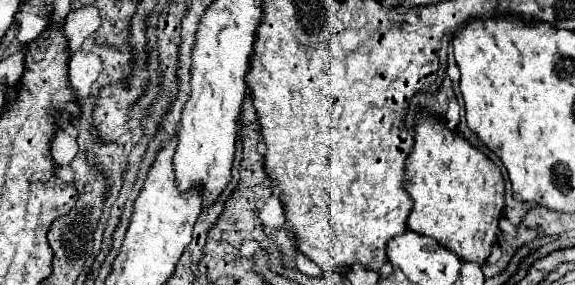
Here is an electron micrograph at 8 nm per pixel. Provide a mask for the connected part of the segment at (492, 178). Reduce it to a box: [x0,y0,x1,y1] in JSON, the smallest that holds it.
[406,113,504,263]

